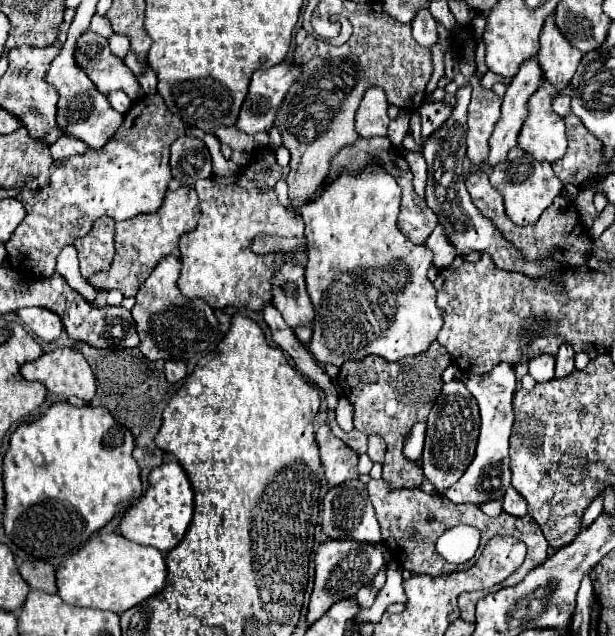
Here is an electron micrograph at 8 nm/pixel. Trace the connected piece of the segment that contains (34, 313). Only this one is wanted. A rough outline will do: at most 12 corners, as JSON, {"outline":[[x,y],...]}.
{"outline":[[22,308],[16,316],[44,342],[62,332],[46,308]]}

